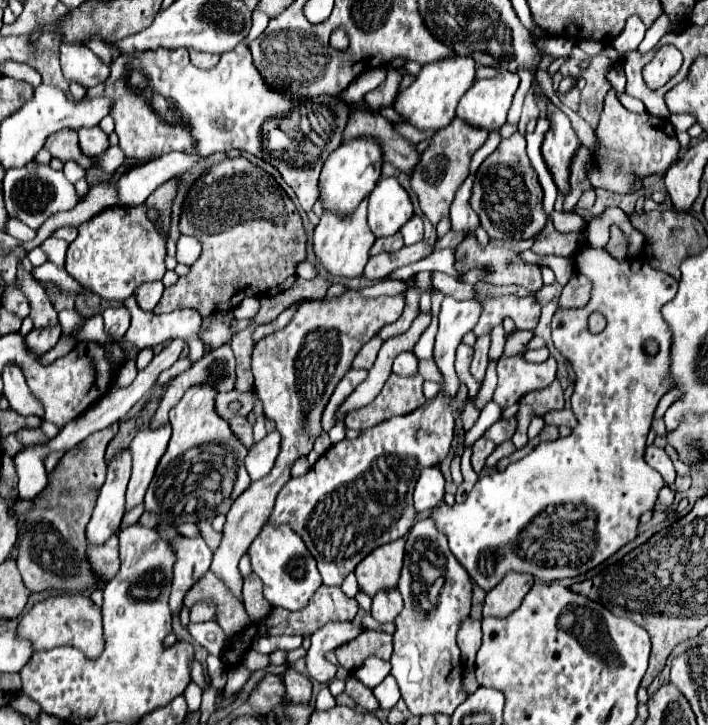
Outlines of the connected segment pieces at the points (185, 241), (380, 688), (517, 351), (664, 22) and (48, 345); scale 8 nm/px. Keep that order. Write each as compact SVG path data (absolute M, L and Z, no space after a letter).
M182 235L180 241L178 241L178 253L176 253L176 261L178 263L186 263L186 265L192 265L198 255L200 255L202 247L200 247L200 241L196 237L188 237L188 235Z
M388 675L380 685L374 687L374 695L380 701L382 709L392 709L396 705L396 701L400 699L400 689L398 683L392 675Z
M516 331L516 333L506 341L503 354L509 354L509 356L523 355L526 351L526 345L533 335L533 331Z
M665 14L660 15L653 25L647 30L645 38L638 46L640 53L647 53L659 42L659 40L667 33L671 21Z
M60 325L56 327L44 327L44 329L32 329L24 341L26 341L26 349L32 351L34 355L44 355L48 349L52 349L58 339L60 339Z

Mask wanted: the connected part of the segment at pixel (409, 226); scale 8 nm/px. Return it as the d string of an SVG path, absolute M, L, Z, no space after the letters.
M414 215L402 229L400 229L402 237L404 237L404 243L406 245L414 245L414 243L420 243L422 241L422 235L424 235L424 229L422 229L422 219L418 215Z

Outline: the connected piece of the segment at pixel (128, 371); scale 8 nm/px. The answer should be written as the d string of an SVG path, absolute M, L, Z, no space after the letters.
M126 361L126 363L120 367L120 373L118 373L118 381L120 381L120 385L130 385L130 383L134 381L136 373L138 373L136 363L134 363L134 361Z

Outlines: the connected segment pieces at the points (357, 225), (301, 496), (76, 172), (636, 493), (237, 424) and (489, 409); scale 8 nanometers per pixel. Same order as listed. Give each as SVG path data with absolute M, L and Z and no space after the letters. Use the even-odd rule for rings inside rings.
M362 201L358 205L358 209L348 217L336 217L334 213L324 211L320 223L316 225L314 235L312 235L314 255L330 275L346 277L346 279L362 275L364 263L368 261L368 251L376 239L368 227L368 223L366 223L366 205L368 203Z
M444 297L442 309L440 309L440 329L436 335L434 345L434 361L440 367L446 387L444 393L438 393L434 399L426 401L422 407L408 415L386 419L374 427L368 427L360 431L356 439L342 439L340 443L334 443L310 471L302 477L292 477L278 493L274 509L268 517L268 525L288 525L292 531L296 531L308 551L318 561L318 569L322 575L324 585L342 585L344 577L354 571L354 567L376 547L392 543L400 537L404 537L416 519L416 509L412 501L412 493L418 481L418 475L422 469L440 465L448 453L450 443L454 437L454 415L448 405L448 395L454 395L458 391L460 379L454 373L454 353L462 337L474 329L478 323L478 317L482 313L482 301L480 299L468 299L468 301L456 301L454 297Z
M66 161L66 163L64 163L64 175L66 175L66 179L70 179L72 183L76 183L78 179L82 179L84 173L86 173L86 171L84 171L76 161Z
M588 243L574 253L574 265L580 275L590 279L592 297L582 309L556 309L552 317L552 341L570 361L576 375L572 409L578 425L568 437L538 443L532 453L510 463L508 469L480 477L464 503L454 503L452 507L442 503L430 511L438 531L448 537L454 557L468 569L472 581L486 591L496 587L510 571L530 573L550 583L564 577L578 577L600 565L622 545L636 539L640 515L654 509L658 491L664 485L662 475L644 461L644 451L656 403L672 389L672 381L668 379L672 333L660 315L660 307L674 299L678 281L670 273L654 269L642 257L616 259L604 247L594 249ZM592 311L606 317L606 327L600 333L588 329L588 315ZM648 339L660 345L654 357L644 349Z
M232 417L228 423L230 423L232 433L240 439L240 443L244 447L250 447L252 445L252 435L250 435L250 423L246 421L246 417Z
M488 401L488 403L482 407L480 417L478 417L478 421L474 423L474 427L466 431L466 445L472 445L478 437L482 437L482 433L484 433L492 423L496 423L496 421L500 419L500 415L502 415L502 409L500 409L494 401Z

